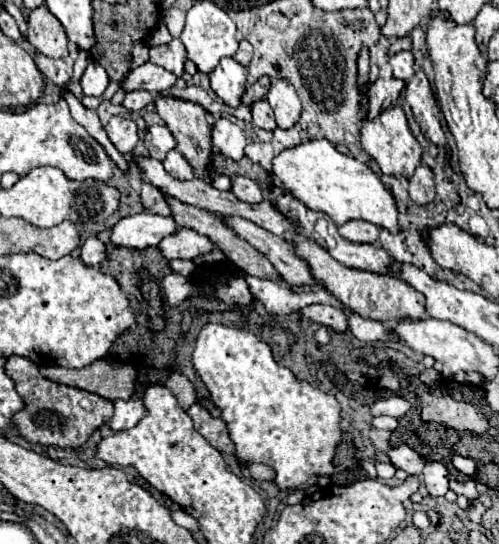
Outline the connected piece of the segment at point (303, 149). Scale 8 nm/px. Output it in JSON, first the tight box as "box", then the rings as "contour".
{"box":[274,139,398,233],"contour":[[[326,139],[308,141],[304,145],[286,149],[274,157],[274,177],[282,181],[290,193],[312,211],[326,213],[338,227],[352,219],[364,219],[390,233],[398,233],[398,203],[394,193],[380,181],[380,177],[350,155],[342,155]]]}

